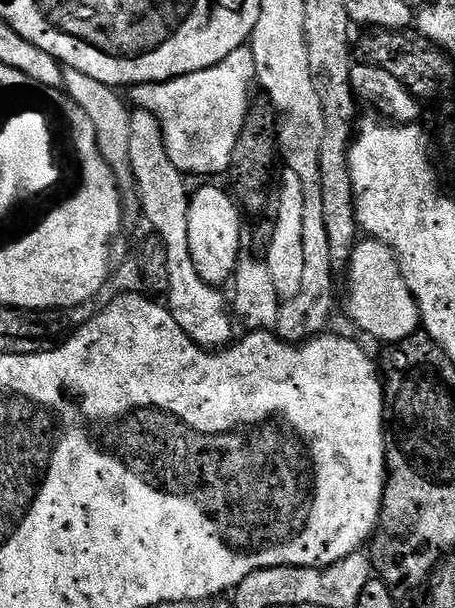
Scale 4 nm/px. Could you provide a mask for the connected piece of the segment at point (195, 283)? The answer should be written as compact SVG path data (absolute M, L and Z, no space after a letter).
M141 108L135 109L130 115L128 156L132 164L141 213L144 218L146 214L151 228L158 233L155 234L157 241L166 246L169 281L165 297L170 298L170 302L168 301L170 315L197 346L225 347L235 337L234 326L230 323L232 310L228 305L227 295L225 298L218 291L221 289L217 285L206 282L200 276L200 272L196 272L196 264L192 260L192 248L188 240L192 194L189 189L186 191L187 179L182 171L176 168L176 164L168 160L160 124L154 119L153 114Z

